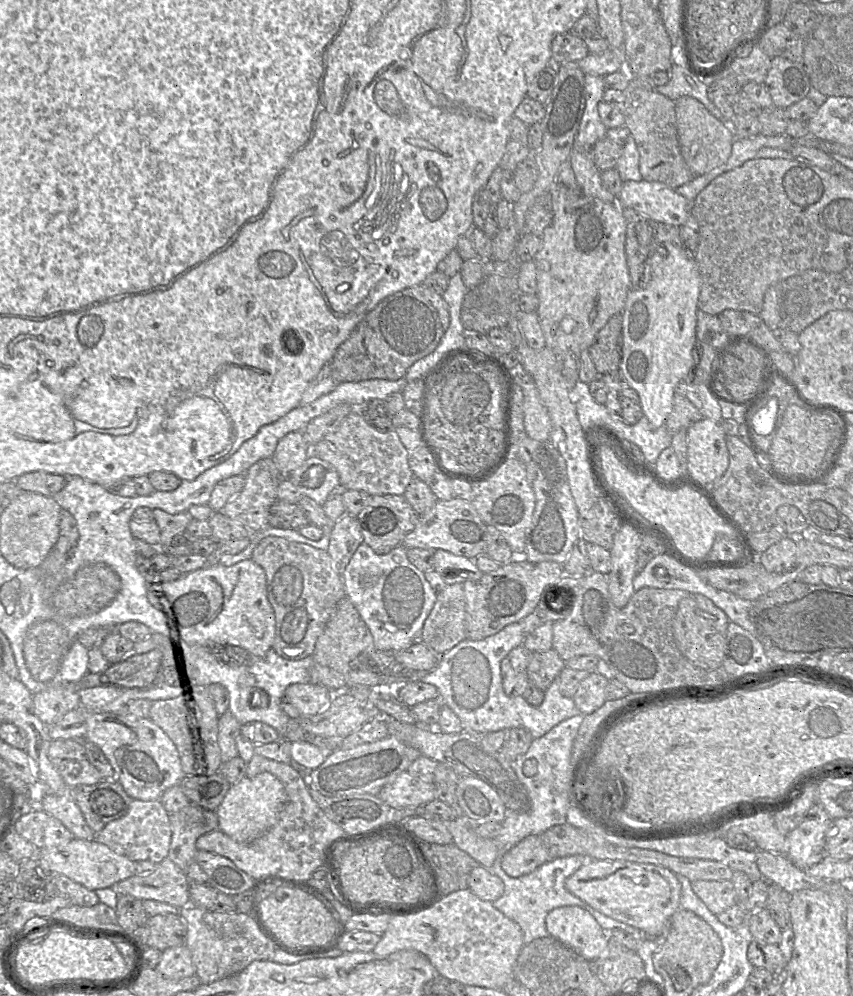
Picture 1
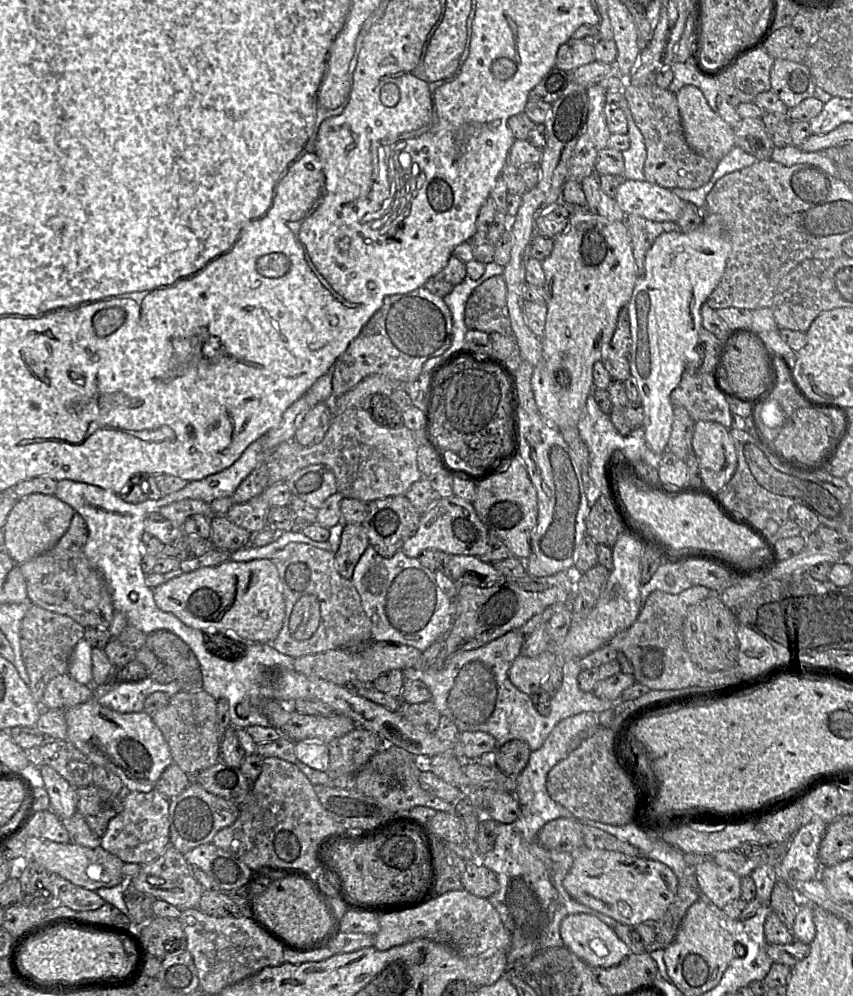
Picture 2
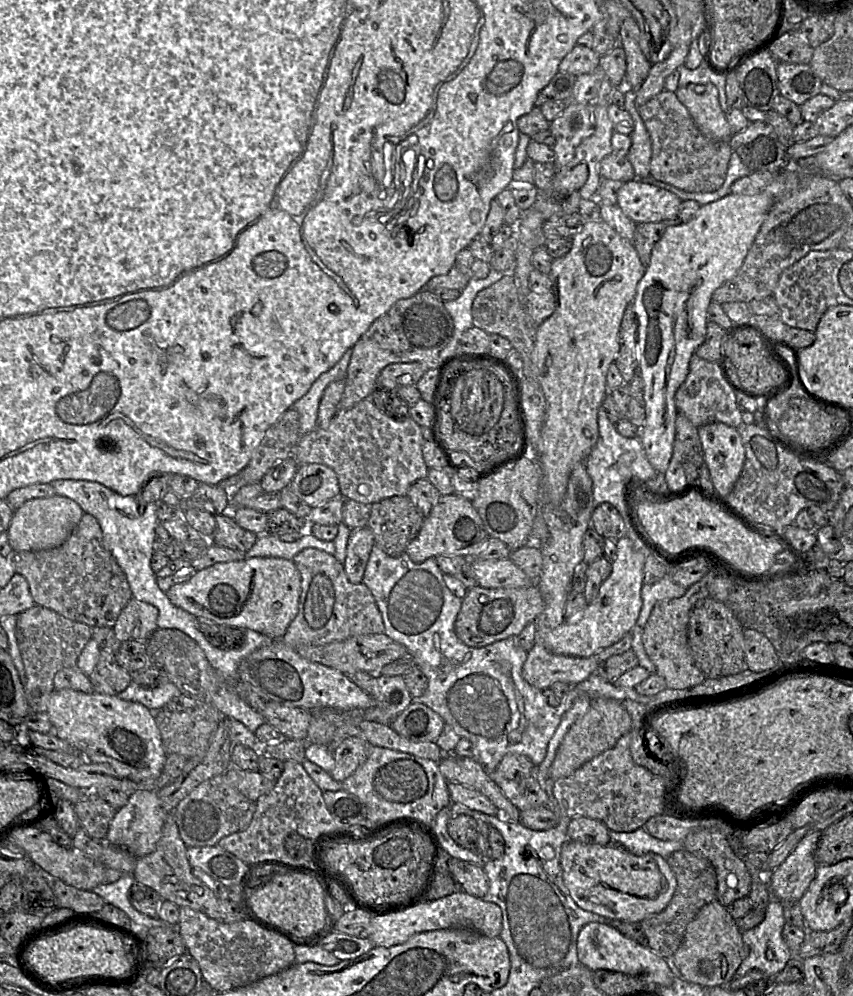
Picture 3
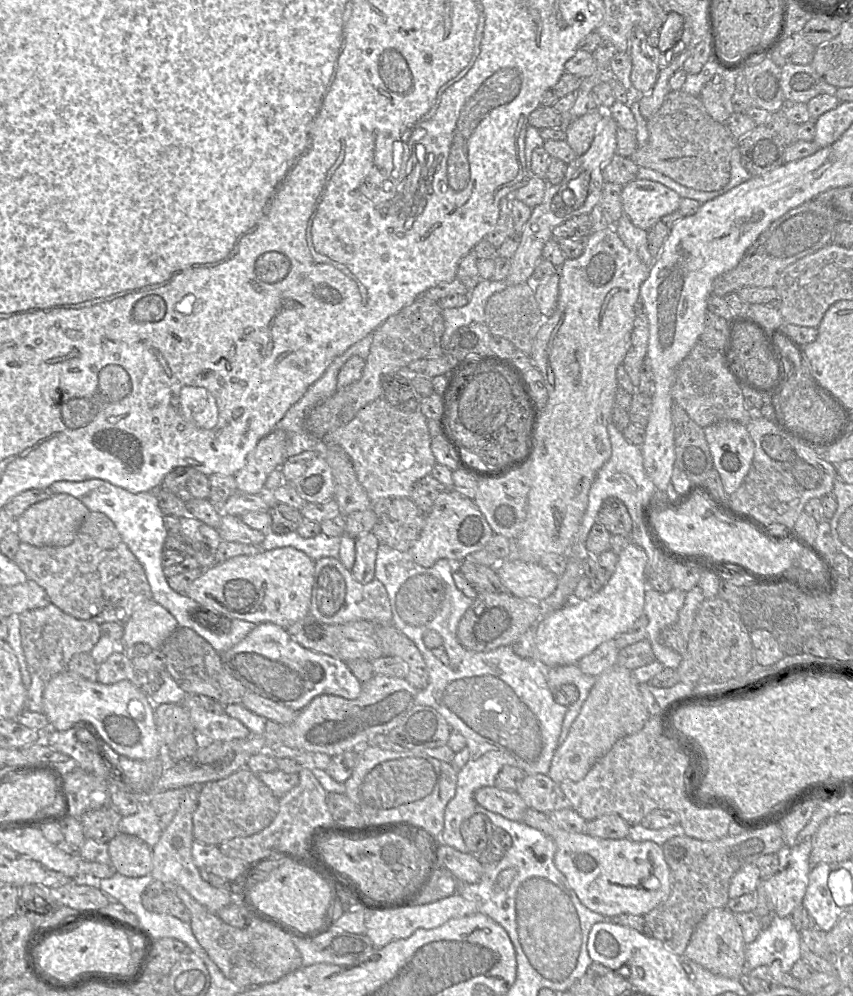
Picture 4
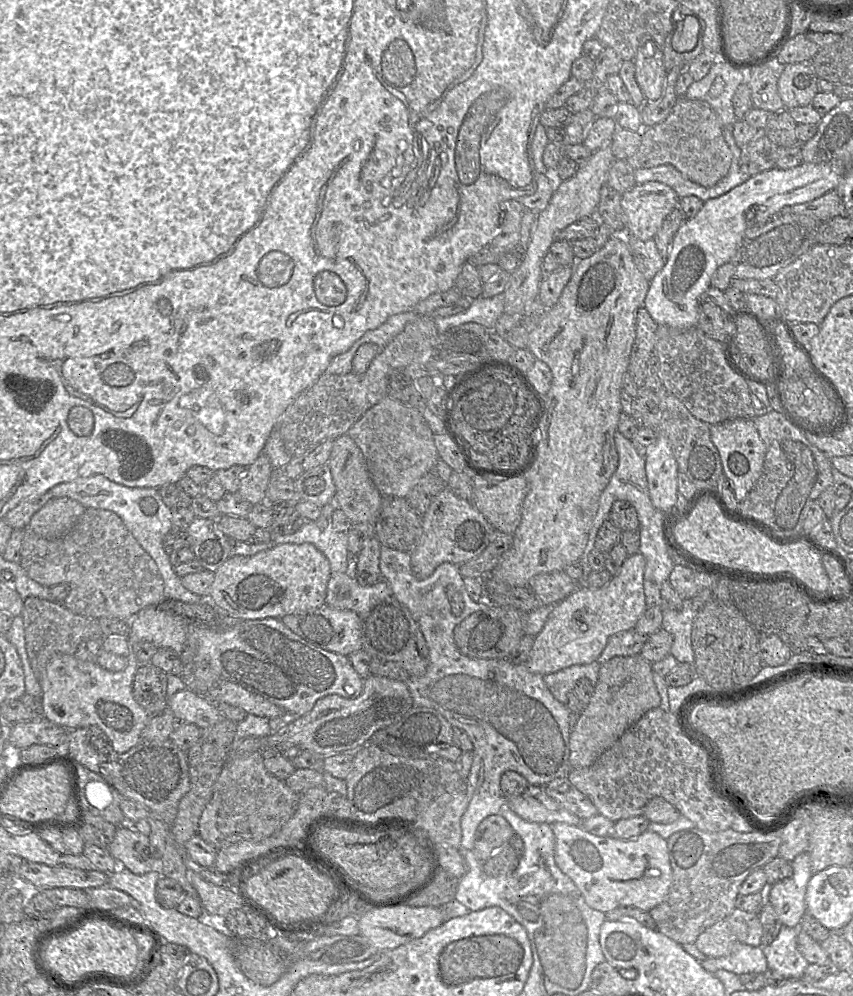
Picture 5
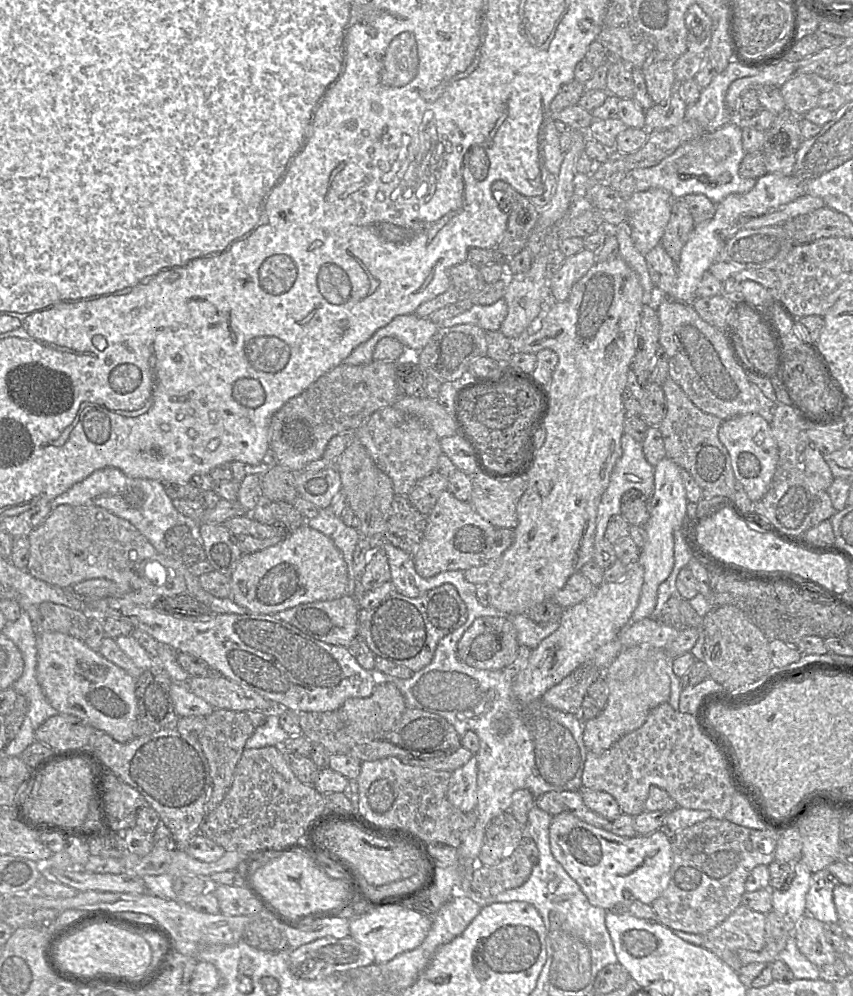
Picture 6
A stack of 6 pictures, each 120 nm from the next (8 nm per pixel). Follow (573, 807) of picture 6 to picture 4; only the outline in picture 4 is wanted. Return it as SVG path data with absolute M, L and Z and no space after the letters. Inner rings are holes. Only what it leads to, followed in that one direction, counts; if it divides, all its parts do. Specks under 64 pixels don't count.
M496 786L478 789L474 799L479 806L512 821L522 822L524 812L528 809L525 801L516 791L502 790Z

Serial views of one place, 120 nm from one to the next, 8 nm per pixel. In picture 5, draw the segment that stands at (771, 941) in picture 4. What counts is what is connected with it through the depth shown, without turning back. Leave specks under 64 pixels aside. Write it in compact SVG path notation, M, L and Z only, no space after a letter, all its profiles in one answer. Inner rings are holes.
M783 925L775 940L762 947L769 969L787 980L801 979L809 962L797 948L798 928Z

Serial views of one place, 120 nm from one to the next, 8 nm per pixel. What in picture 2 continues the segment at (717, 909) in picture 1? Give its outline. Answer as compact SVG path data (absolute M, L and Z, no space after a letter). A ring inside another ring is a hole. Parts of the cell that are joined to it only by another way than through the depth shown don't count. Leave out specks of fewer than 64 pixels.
M705 860L695 867L695 876L701 893L719 909L741 896L741 878L731 870Z

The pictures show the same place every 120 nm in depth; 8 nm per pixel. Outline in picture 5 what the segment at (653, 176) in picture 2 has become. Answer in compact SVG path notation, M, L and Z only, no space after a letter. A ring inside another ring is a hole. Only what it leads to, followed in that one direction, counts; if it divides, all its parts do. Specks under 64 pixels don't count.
M678 97L668 117L661 123L643 128L637 152L625 159L635 170L672 165L692 182L713 187L729 172L733 154L724 137L724 124L709 103Z

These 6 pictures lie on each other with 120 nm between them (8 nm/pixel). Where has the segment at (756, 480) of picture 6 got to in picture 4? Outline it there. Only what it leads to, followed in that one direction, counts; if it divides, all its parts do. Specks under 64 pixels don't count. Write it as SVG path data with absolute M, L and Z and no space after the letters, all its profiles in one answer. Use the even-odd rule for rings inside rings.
M718 422L703 429L714 469L721 478L725 493L731 495L750 469L754 443L746 426L737 422Z

